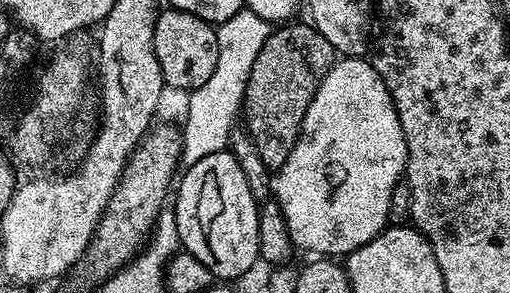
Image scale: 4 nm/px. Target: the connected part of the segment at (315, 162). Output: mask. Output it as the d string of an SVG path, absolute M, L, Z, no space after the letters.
M337 59L322 78L302 118L300 137L274 176L274 199L286 218L293 245L324 258L344 258L358 246L366 246L366 242L389 227L390 198L407 166L406 138L386 82L382 82L378 70L367 59Z

